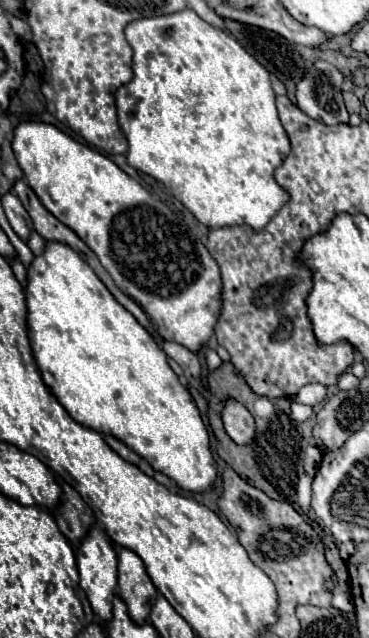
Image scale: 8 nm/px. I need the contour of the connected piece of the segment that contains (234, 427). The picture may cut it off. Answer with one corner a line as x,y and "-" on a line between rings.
226,403
222,411
222,421
226,433
234,443
250,445
254,441
254,417
250,415
250,411
246,411
246,407
242,407
242,403

